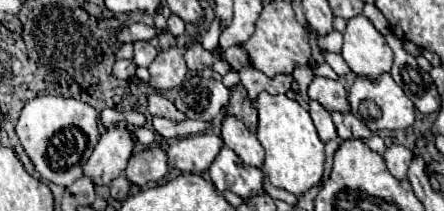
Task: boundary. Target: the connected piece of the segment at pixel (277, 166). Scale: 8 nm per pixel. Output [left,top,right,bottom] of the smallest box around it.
[257,93,325,195]

